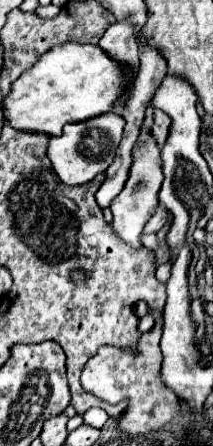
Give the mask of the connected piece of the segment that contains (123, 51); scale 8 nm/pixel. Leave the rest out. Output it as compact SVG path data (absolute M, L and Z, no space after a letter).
M131 19L115 21L99 41L113 59L127 63L127 67L139 67L139 41L137 41L137 27Z

